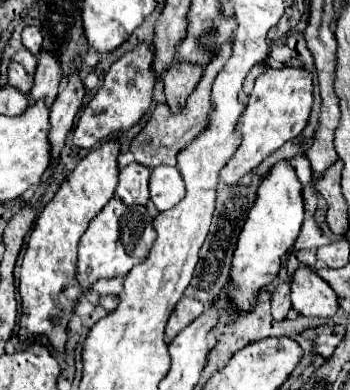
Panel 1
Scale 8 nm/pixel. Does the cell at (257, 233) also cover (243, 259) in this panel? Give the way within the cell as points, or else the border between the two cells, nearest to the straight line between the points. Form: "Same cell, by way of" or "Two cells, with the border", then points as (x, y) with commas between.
Same cell, by way of (249, 247)

